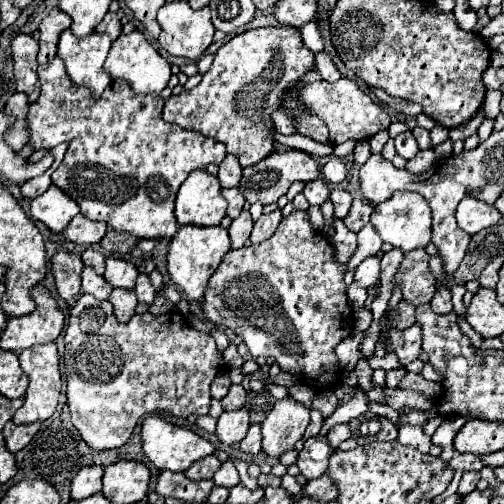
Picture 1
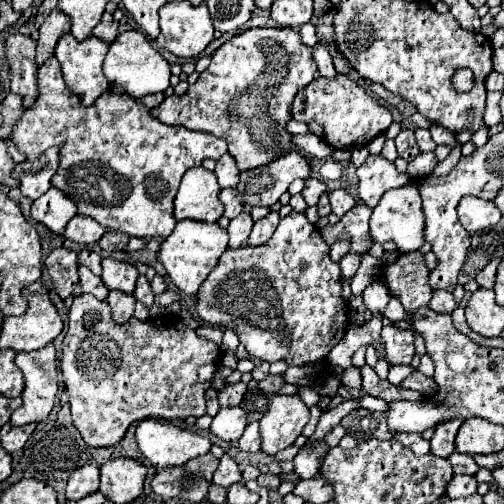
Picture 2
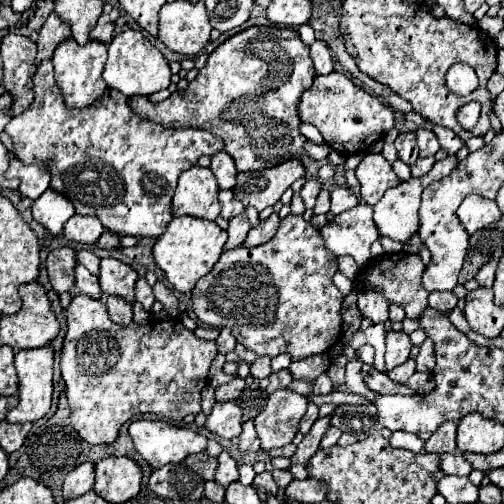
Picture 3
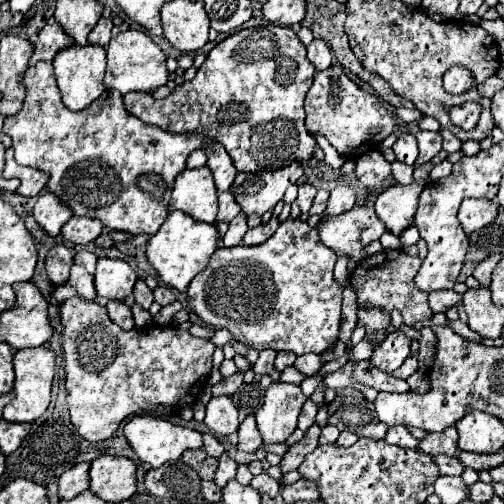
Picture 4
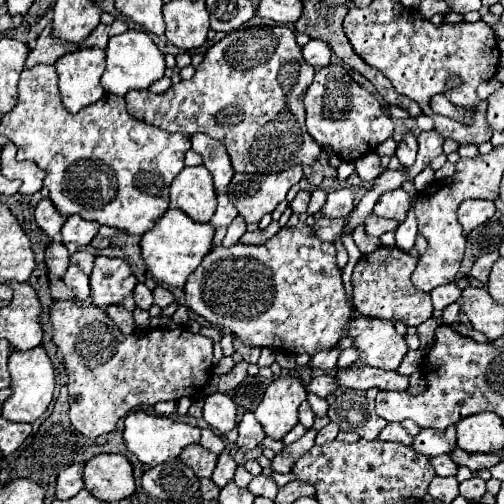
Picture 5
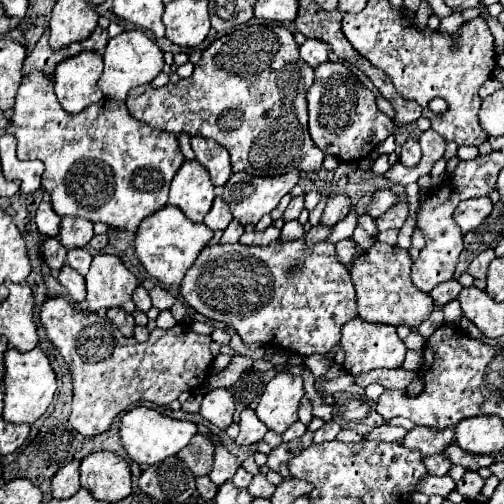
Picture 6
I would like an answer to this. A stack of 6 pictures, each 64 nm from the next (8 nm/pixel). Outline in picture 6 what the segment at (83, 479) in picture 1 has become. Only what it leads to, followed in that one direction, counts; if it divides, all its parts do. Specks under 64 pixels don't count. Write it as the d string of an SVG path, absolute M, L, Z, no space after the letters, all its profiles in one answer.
M68 462L62 466L54 476L52 476L52 496L54 498L70 498L80 490L80 480L78 480L78 466L80 462Z

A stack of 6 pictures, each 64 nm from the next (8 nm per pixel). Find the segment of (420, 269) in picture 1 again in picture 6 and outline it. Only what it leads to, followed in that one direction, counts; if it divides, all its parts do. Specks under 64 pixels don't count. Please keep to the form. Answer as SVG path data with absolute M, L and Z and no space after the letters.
M376 242L370 250L366 250L358 256L354 266L350 268L350 276L352 276L352 282L356 284L356 304L358 304L358 316L362 320L372 322L372 324L392 324L392 326L414 328L414 326L420 326L430 316L434 302L428 300L426 292L422 292L414 286L414 282L410 278L410 266L412 266L412 260L406 250L384 244L384 242Z

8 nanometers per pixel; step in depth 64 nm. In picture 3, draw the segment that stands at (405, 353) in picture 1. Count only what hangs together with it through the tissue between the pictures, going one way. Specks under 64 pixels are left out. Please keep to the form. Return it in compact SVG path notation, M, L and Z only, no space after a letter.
M392 330L390 334L386 334L386 372L404 364L410 356L410 350L412 340L406 332Z

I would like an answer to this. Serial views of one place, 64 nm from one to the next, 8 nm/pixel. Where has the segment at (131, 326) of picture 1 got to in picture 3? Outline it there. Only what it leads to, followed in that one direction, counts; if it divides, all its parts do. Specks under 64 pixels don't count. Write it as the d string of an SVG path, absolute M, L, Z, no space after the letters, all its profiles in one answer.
M74 296L70 306L64 310L68 332L62 348L62 378L66 382L66 398L70 402L72 428L88 444L114 442L124 422L140 414L158 414L172 420L182 420L186 414L200 412L200 392L208 384L208 370L216 356L216 344L200 340L192 330L186 330L178 320L154 320L140 326L118 326L112 324L104 302L90 296Z

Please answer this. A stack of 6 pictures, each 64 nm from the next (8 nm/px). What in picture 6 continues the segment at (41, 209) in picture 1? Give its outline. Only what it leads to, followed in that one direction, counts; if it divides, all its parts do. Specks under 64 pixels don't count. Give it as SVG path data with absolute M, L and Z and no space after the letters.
M40 202L36 212L36 226L44 236L56 236L60 228L60 216L54 212L50 202Z

